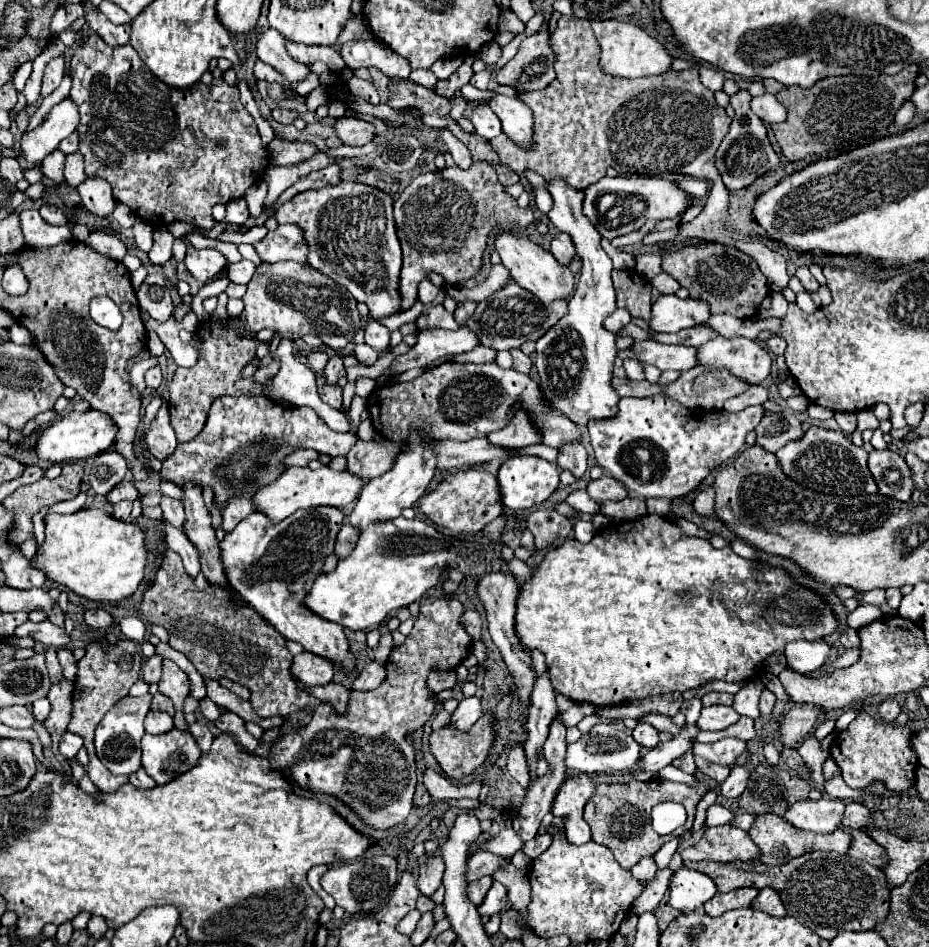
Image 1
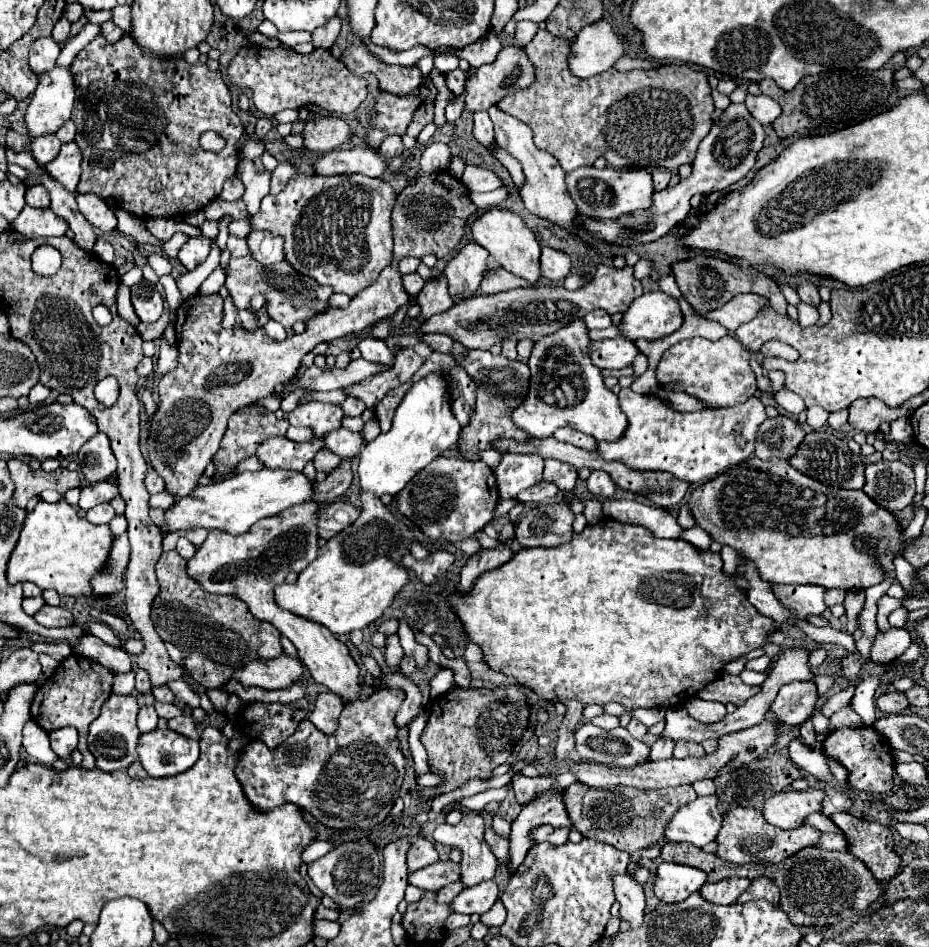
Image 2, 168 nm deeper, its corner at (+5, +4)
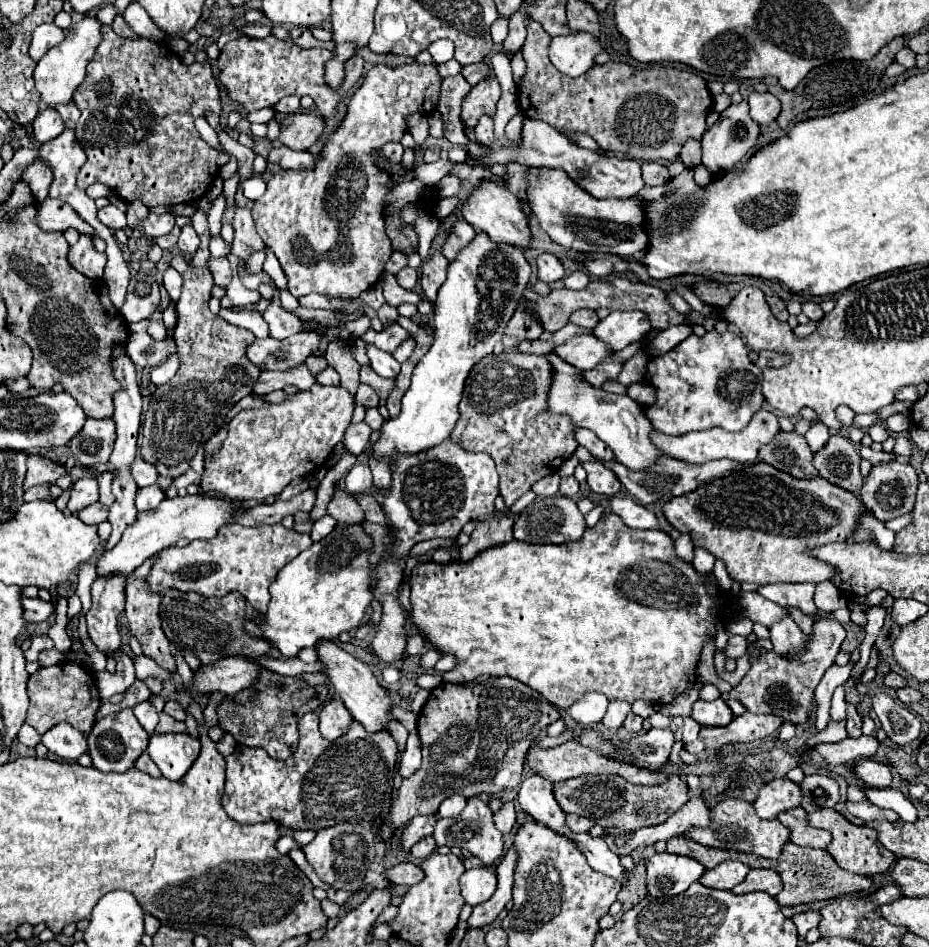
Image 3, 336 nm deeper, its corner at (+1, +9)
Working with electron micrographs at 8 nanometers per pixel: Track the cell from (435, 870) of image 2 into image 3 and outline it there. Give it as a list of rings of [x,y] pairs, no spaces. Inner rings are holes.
[[[399,863],[385,871],[385,879],[393,885],[413,885],[421,879],[421,869],[413,863]]]

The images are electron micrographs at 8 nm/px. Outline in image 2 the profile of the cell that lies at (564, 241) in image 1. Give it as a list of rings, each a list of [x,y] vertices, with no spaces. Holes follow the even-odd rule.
[[[543,246],[541,252],[541,274],[553,282],[569,276],[571,260],[563,250],[555,250],[551,246]]]

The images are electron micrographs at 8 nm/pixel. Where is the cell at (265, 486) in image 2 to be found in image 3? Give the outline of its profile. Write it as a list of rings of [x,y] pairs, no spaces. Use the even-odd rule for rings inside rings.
[[[203,493],[187,495],[187,497],[165,497],[155,509],[137,513],[137,519],[131,527],[125,529],[121,541],[109,549],[103,551],[97,559],[97,577],[111,577],[111,575],[129,575],[129,571],[135,571],[145,559],[153,557],[155,553],[163,551],[165,547],[175,545],[179,539],[213,539],[217,535],[221,525],[229,525],[229,519],[225,521],[225,515],[229,511],[235,511],[237,507],[229,501],[219,501],[211,497],[203,497]]]

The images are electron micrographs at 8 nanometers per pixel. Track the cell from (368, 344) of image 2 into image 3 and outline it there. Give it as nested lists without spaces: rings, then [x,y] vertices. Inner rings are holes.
[[[369,345],[369,347],[367,347],[367,355],[369,355],[371,367],[373,367],[373,371],[375,371],[377,375],[387,377],[387,379],[395,379],[395,377],[397,377],[397,371],[399,371],[401,365],[391,357],[391,353],[381,351],[381,349]]]

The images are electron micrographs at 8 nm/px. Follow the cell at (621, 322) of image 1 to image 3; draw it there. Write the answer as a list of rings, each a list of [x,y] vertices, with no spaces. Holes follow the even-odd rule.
[[[579,309],[579,311],[573,311],[571,317],[569,317],[569,323],[577,325],[577,327],[585,327],[585,329],[593,329],[599,319],[597,319],[597,313],[591,311],[591,309]]]

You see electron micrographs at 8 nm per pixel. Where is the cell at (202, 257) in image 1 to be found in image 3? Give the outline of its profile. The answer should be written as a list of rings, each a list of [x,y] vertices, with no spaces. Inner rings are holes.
[[[185,225],[181,227],[181,235],[179,235],[179,241],[177,241],[177,247],[183,251],[183,255],[191,257],[193,251],[197,251],[199,247],[199,237],[195,233],[195,229],[191,225]]]

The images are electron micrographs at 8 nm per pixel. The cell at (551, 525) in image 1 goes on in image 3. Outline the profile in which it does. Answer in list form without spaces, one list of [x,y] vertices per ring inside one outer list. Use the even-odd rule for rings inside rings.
[[[555,495],[555,497],[537,497],[527,509],[519,513],[519,519],[513,525],[513,537],[525,543],[569,543],[579,541],[585,531],[585,521],[577,503],[569,497]]]

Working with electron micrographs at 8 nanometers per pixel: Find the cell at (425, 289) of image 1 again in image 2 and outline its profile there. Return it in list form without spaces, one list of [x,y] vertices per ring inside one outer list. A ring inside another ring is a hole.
[[[413,272],[413,274],[405,274],[405,276],[403,276],[403,286],[405,286],[405,290],[409,292],[409,296],[415,298],[415,296],[423,290],[425,280],[423,280],[417,272]]]

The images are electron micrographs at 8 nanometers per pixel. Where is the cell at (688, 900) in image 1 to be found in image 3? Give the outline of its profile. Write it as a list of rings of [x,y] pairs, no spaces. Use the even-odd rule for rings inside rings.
[[[655,853],[647,859],[647,893],[651,897],[655,895],[677,895],[685,891],[691,883],[699,881],[705,867],[697,863],[695,859],[671,855],[671,853]]]

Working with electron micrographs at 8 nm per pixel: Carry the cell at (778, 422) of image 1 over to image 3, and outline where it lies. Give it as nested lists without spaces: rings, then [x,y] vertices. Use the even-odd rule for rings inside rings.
[[[777,433],[773,443],[761,447],[757,459],[777,467],[783,473],[789,473],[795,479],[817,477],[817,469],[811,463],[813,453],[809,453],[809,445],[799,433]]]

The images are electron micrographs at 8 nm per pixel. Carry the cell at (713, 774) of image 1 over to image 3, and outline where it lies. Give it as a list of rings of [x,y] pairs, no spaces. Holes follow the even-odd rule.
[[[675,717],[673,723],[675,723],[675,727],[681,729],[681,733],[683,733],[683,741],[685,741],[685,743],[697,739],[701,725],[699,725],[693,717]]]

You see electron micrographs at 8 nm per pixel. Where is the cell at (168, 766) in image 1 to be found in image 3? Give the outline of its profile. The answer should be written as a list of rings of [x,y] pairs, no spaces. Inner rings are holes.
[[[153,733],[149,739],[149,755],[163,773],[163,777],[171,781],[179,781],[189,767],[195,763],[201,751],[199,739],[191,735],[157,735]]]

